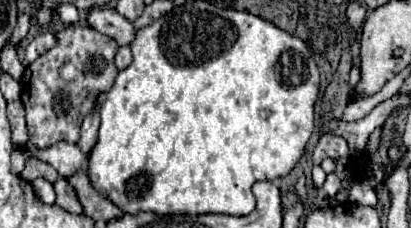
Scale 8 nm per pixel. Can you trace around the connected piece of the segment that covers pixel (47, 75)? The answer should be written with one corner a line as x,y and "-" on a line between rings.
70,24
56,38
58,46
30,64
22,78
22,104
26,108
30,144
36,148
48,148
60,140
76,144
82,120
94,110
96,98
112,88
118,74
114,66
118,44
112,38
80,24

